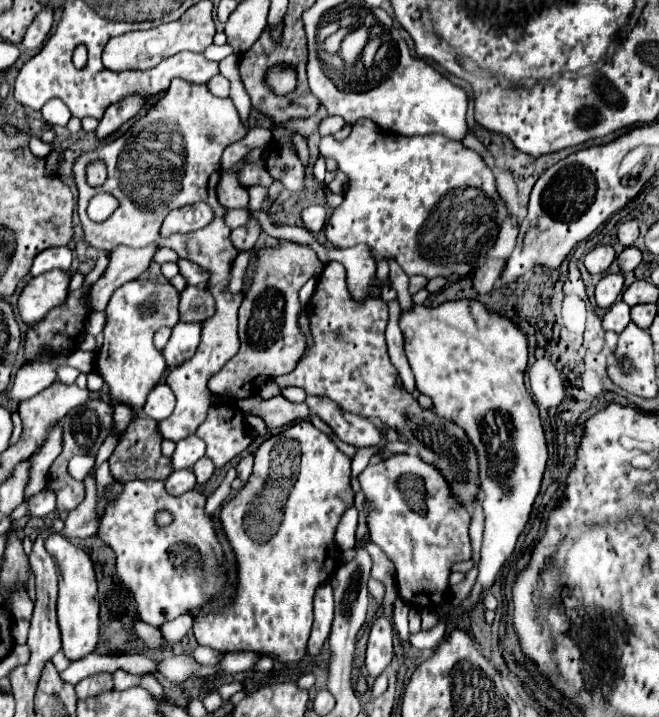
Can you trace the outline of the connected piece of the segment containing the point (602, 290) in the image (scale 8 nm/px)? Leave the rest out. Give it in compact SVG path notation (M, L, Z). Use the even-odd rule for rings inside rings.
M620 274L604 276L596 286L596 304L600 308L610 308L622 290L622 284L624 284L624 280Z

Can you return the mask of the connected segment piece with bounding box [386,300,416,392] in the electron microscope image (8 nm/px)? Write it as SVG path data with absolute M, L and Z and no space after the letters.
M392 300L388 302L390 306L390 320L388 320L388 328L386 328L386 343L387 350L392 360L392 364L396 366L398 374L400 374L400 380L404 384L404 388L408 392L414 392L414 376L412 376L412 370L408 366L408 360L404 356L404 337L400 332L400 326L398 326L398 320L402 316L402 308L398 304L398 300Z

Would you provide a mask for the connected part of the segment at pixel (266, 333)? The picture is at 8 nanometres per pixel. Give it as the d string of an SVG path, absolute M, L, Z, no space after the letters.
M282 240L276 246L264 246L256 252L256 268L252 274L252 282L250 288L244 296L244 302L240 306L240 350L238 354L226 362L226 366L216 372L210 380L208 380L208 388L212 394L220 394L220 396L230 396L240 400L240 388L248 388L248 392L256 394L260 390L262 384L266 384L268 380L274 380L276 376L288 374L296 368L300 356L304 354L306 348L306 336L298 326L298 318L302 312L302 304L298 300L298 290L310 280L320 276L324 270L324 264L320 262L320 258L316 256L316 252L310 246L302 246L290 240Z

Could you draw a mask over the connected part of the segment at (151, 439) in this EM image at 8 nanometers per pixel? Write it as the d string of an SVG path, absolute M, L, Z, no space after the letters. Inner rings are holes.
M138 416L136 420L130 422L130 426L126 428L126 432L122 434L122 440L118 444L118 448L114 450L114 454L110 456L110 472L112 476L126 484L128 480L146 480L146 478L168 478L172 474L172 460L162 456L160 452L160 444L162 444L162 436L158 432L158 422L146 416Z

